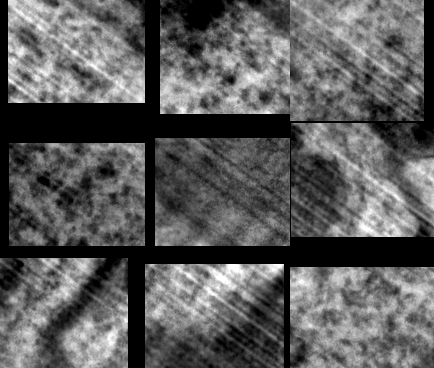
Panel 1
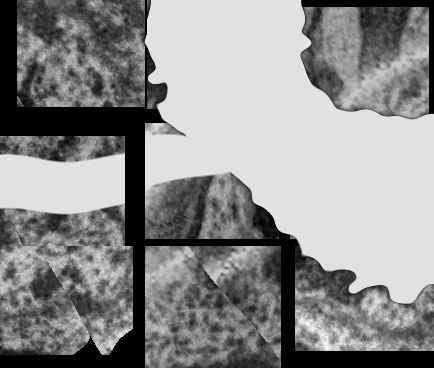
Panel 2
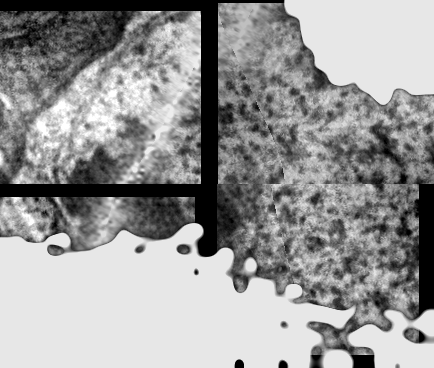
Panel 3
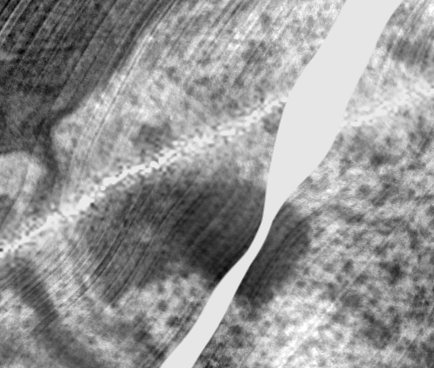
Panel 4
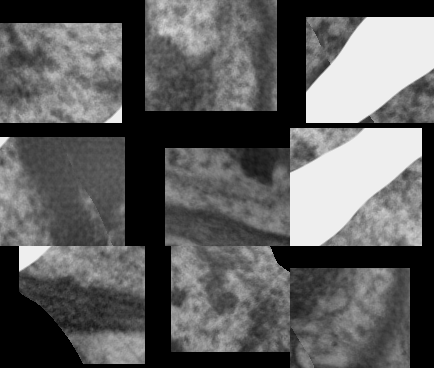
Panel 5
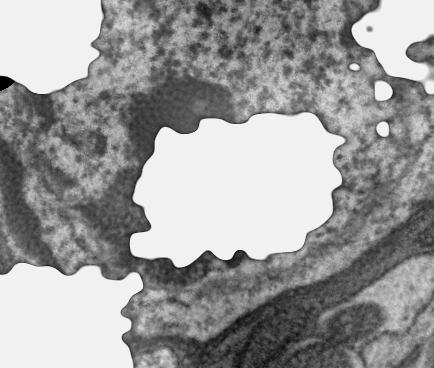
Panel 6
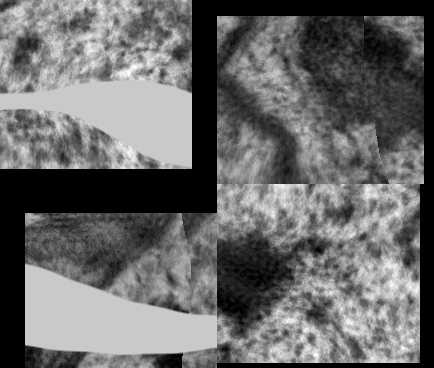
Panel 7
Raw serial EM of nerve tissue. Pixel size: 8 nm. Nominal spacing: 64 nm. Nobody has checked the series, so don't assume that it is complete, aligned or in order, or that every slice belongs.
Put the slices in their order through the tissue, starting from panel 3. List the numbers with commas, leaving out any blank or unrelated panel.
3, 1, 7, 4, 6, 5, 2

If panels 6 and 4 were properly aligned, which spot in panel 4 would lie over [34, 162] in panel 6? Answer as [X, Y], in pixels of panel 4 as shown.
[148, 362]

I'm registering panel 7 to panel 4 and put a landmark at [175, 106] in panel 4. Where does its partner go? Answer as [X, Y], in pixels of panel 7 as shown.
[202, 366]

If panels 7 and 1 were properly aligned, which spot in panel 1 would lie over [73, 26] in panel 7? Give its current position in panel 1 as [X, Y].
[400, 43]

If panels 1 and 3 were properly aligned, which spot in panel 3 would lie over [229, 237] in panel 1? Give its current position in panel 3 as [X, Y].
[53, 79]

